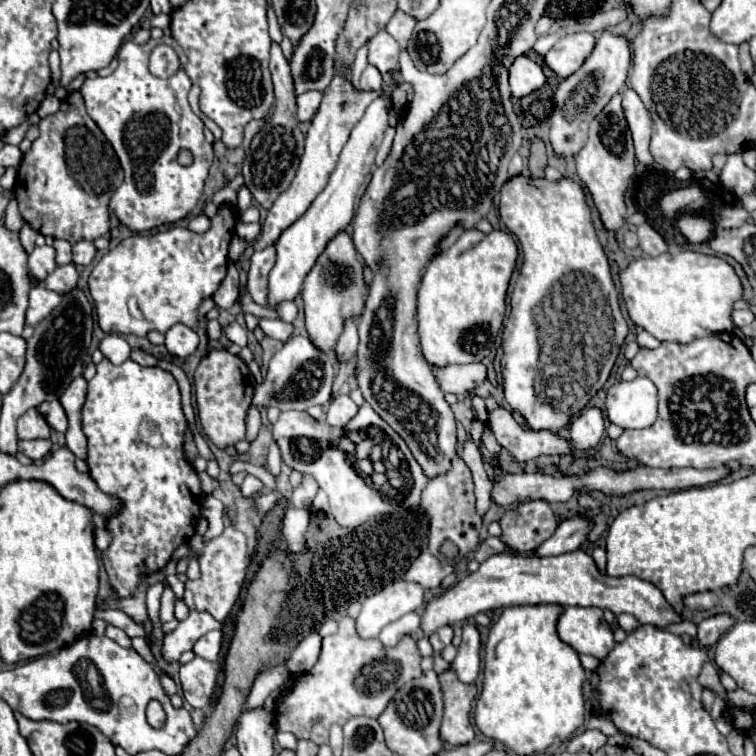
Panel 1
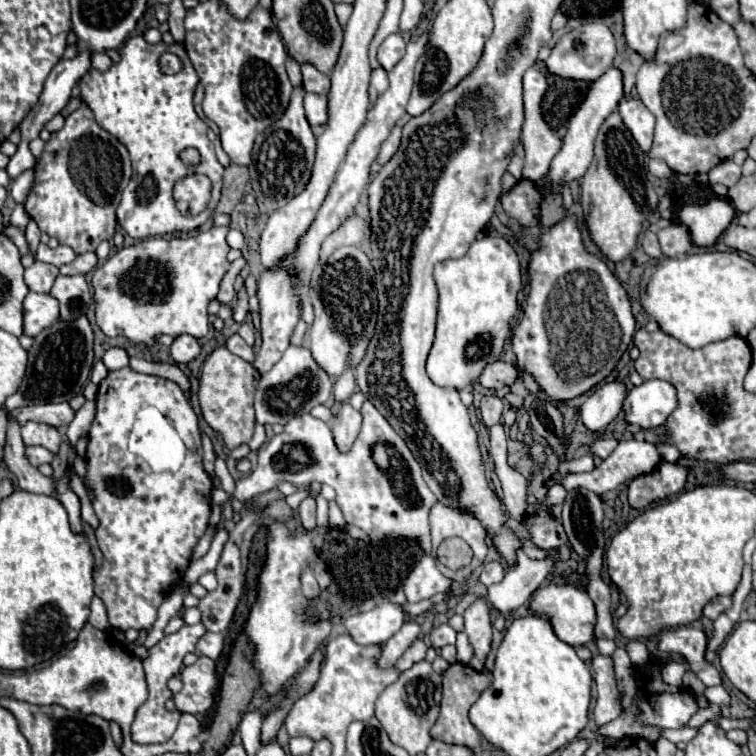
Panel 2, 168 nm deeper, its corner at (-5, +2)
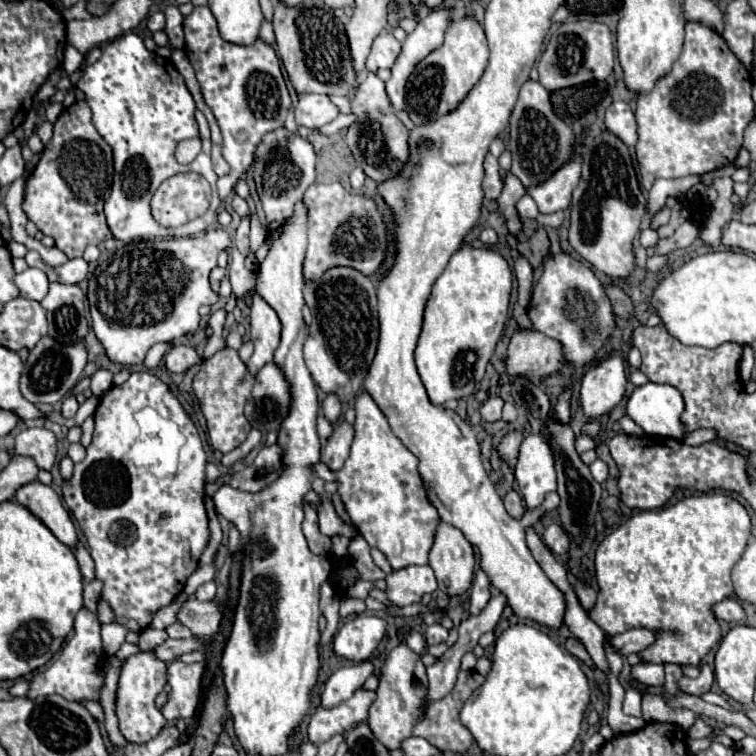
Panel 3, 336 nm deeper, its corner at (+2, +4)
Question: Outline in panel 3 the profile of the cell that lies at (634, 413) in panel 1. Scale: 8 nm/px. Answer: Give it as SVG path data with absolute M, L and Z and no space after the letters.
M647 383L637 387L627 403L627 415L649 435L683 439L689 435L681 425L685 401L671 385Z

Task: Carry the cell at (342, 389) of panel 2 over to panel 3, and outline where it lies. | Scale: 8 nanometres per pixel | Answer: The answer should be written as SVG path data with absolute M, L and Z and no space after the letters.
M327 395L325 401L321 403L321 407L323 407L323 415L329 423L337 423L343 415L343 403L335 395Z

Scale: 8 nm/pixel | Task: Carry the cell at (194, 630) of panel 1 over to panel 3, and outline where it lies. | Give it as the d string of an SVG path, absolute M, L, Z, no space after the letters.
M151 651L147 653L137 653L131 655L119 675L119 687L117 687L117 717L119 717L119 727L123 737L133 739L133 743L147 743L151 741L167 723L167 719L161 715L161 711L155 707L155 697L165 689L165 679L167 679L167 665Z

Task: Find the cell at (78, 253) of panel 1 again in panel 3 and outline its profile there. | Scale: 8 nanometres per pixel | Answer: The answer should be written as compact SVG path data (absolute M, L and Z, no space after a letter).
M69 259L65 265L59 265L59 267L45 265L43 271L47 273L49 281L61 281L67 285L77 285L87 275L87 263L85 263L85 259Z

